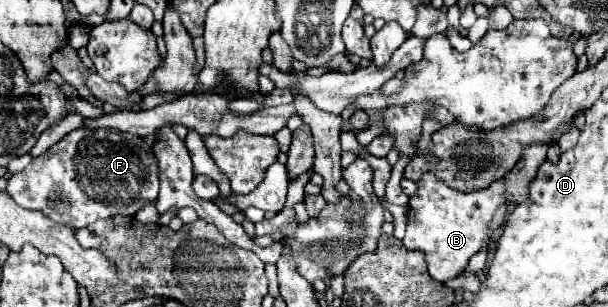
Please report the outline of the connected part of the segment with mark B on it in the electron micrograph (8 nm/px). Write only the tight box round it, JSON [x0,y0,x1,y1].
[402,173,506,283]

